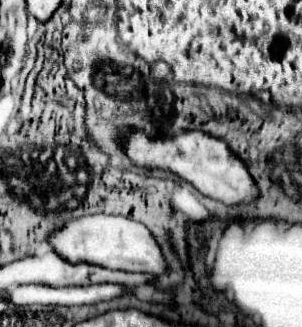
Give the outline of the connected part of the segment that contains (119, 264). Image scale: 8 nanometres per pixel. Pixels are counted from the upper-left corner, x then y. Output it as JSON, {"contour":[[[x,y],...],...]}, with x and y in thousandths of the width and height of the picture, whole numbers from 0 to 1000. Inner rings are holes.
{"contour":[[[315,654],[275,661],[215,679],[202,697],[175,703],[156,728],[169,765],[235,807],[288,801],[315,813],[341,813],[361,826],[407,826],[407,832],[493,832],[533,838],[553,826],[546,795],[526,771],[520,740],[507,734],[500,709],[414,661],[361,661],[361,654]]]}

